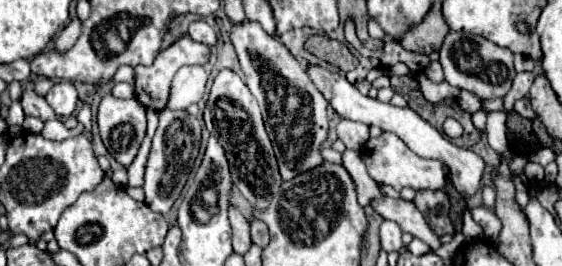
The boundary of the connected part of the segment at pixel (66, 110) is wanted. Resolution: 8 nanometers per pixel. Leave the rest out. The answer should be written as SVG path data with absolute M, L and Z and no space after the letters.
M58 81L46 93L46 101L56 111L56 115L70 117L72 111L76 109L76 101L78 101L78 93L76 93L74 83L70 83L70 81Z

